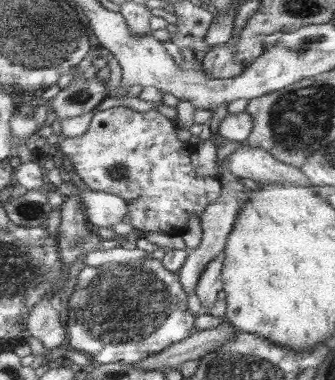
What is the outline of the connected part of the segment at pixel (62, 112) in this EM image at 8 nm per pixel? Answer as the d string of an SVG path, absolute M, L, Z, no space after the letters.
M79 76L52 99L51 109L58 116L57 123L93 112L106 95L106 83L97 77L86 80Z

